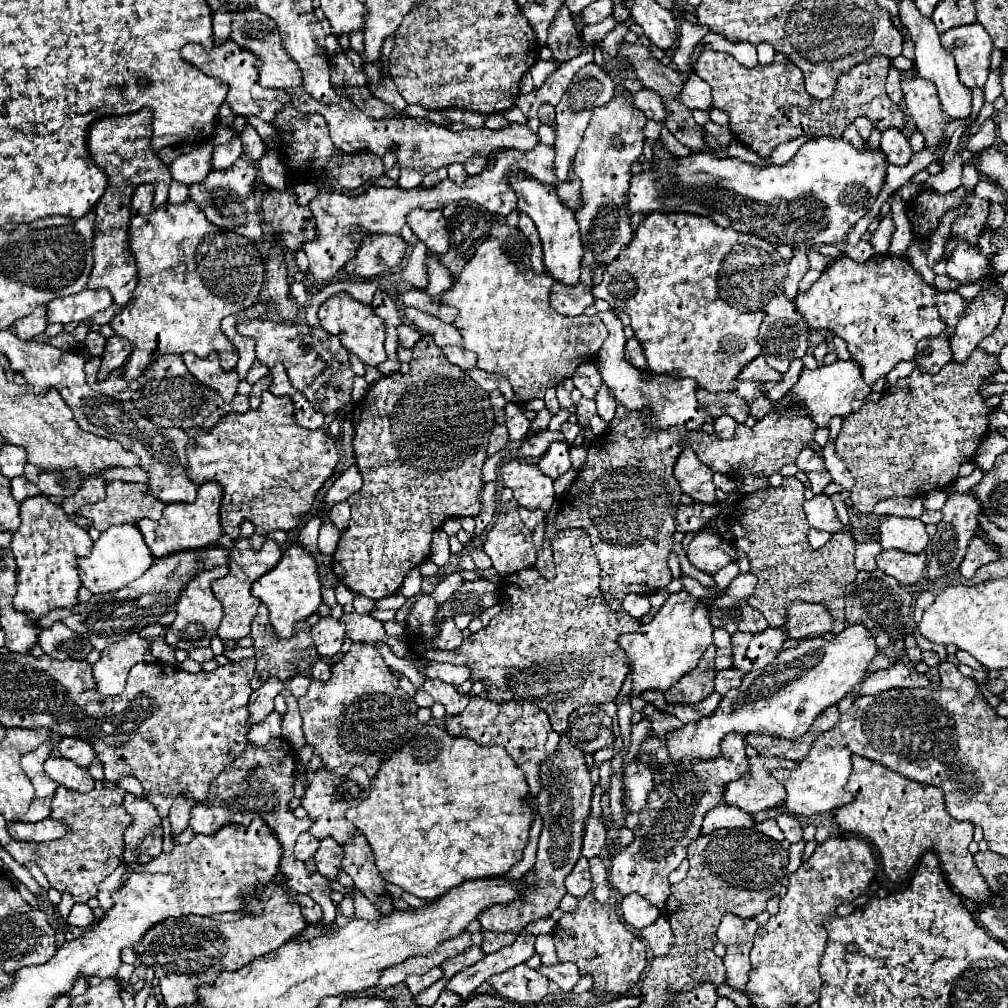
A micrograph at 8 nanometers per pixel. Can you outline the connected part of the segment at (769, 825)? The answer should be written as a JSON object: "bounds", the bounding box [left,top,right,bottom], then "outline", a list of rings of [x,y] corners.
{"bounds":[756,820,784,842],"outline":[[[764,820],[764,822],[756,824],[756,828],[758,828],[762,834],[766,834],[766,836],[770,836],[770,838],[778,840],[778,842],[782,842],[782,840],[784,840],[784,834],[782,834],[782,830],[778,828],[776,820]]]}

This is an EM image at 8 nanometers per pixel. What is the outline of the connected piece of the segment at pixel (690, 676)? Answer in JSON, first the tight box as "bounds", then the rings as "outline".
{"bounds":[664,656,714,704],"outline":[[[702,656],[702,662],[684,674],[676,684],[672,684],[664,696],[668,702],[684,702],[684,704],[694,704],[704,700],[714,692],[714,662],[706,656]]]}

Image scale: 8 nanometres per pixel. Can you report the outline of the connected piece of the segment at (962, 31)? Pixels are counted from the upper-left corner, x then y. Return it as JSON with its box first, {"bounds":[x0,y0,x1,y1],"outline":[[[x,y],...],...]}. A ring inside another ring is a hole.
{"bounds":[940,24,992,88],"outline":[[[966,24],[960,28],[952,28],[940,36],[942,46],[952,52],[960,82],[966,88],[984,88],[990,68],[992,54],[992,38],[982,28],[982,24]]]}

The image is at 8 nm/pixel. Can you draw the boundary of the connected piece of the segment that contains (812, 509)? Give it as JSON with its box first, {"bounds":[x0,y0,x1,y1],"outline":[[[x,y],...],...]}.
{"bounds":[804,494,850,534],"outline":[[[820,494],[820,496],[812,496],[810,500],[804,502],[804,512],[806,512],[806,518],[808,518],[808,524],[812,528],[818,528],[818,530],[826,530],[830,534],[836,534],[836,532],[850,532],[848,526],[844,526],[838,516],[836,516],[836,510],[830,502],[828,496]]]}

